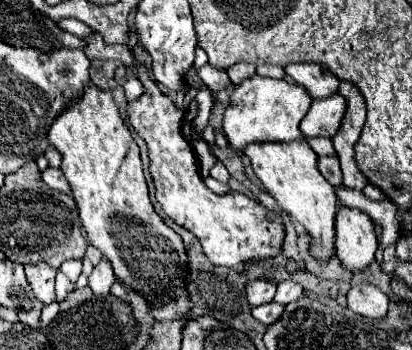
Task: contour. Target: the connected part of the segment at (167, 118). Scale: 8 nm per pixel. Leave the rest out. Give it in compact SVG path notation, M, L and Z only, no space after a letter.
M136 64L134 74L142 82L144 92L134 102L128 102L128 124L148 146L156 200L164 214L192 232L200 240L208 260L216 266L242 272L246 260L276 256L284 240L284 226L280 216L240 192L228 192L224 196L214 194L198 174L192 144L182 134L186 112L178 108L164 92L160 92L158 82L150 76L150 70L144 64Z

